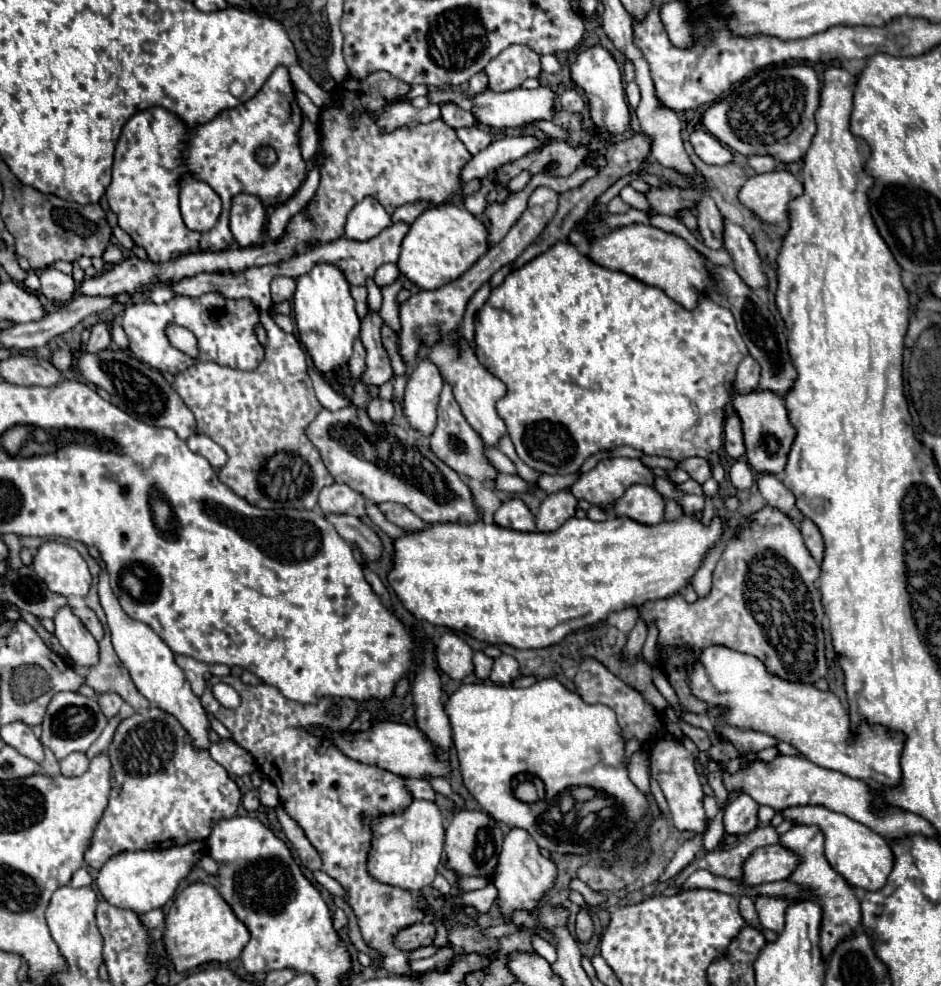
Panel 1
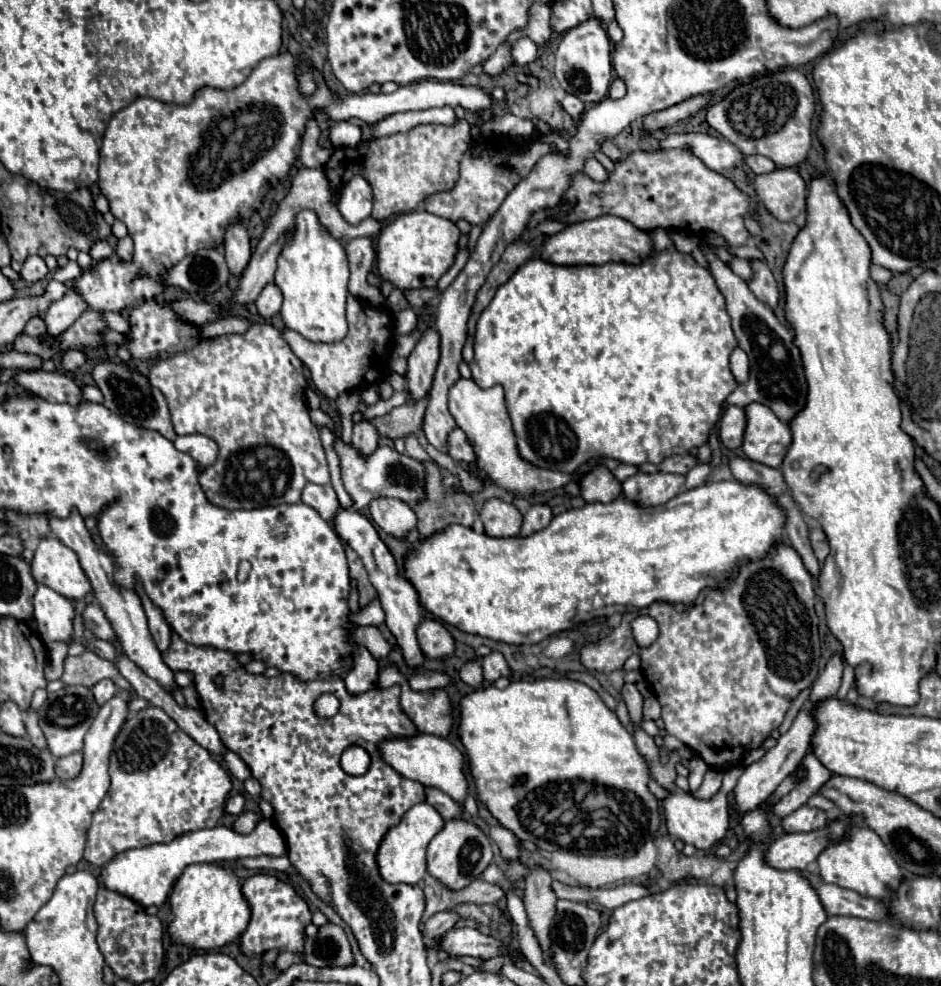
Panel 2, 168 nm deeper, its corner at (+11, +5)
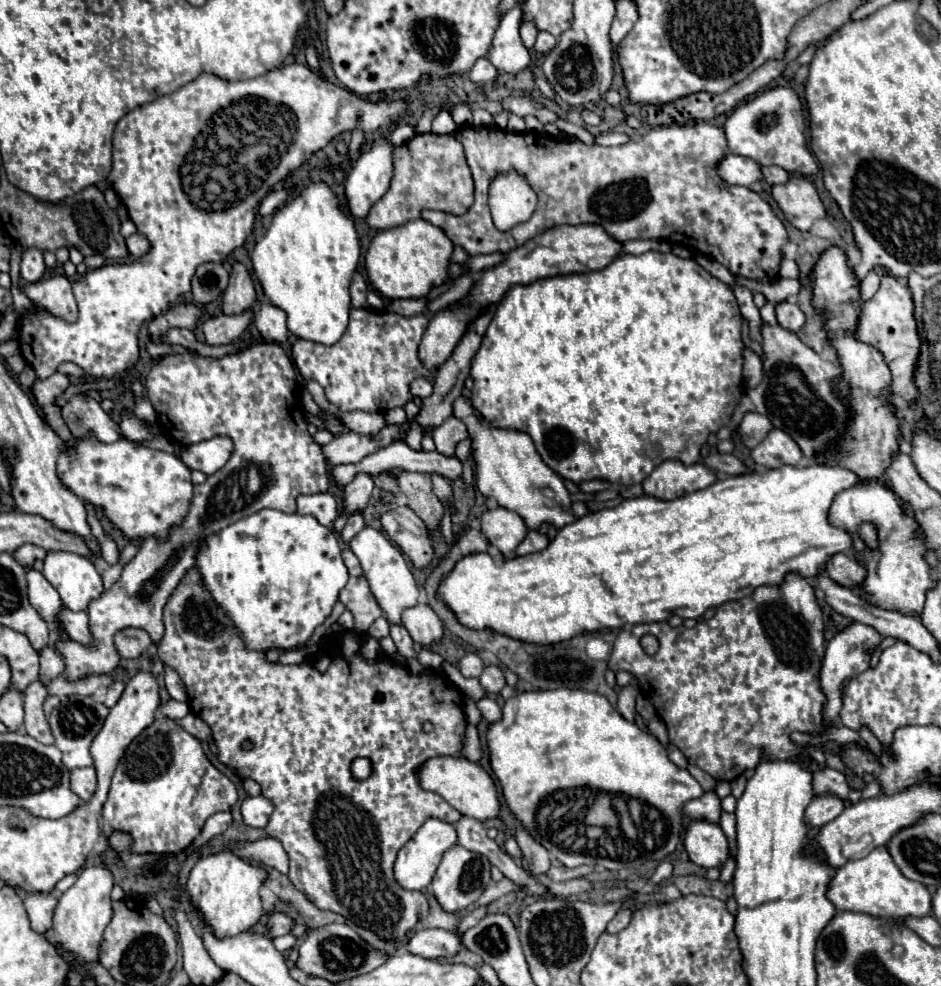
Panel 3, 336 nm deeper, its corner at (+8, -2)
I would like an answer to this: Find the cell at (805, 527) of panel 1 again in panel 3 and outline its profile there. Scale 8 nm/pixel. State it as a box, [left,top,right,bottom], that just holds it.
[826,552,866,588]

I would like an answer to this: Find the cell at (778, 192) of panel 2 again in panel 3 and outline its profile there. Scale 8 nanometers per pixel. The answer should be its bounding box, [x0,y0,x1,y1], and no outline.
[772,176,826,230]

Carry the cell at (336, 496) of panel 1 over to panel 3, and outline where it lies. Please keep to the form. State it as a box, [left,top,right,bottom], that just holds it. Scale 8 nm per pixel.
[298,492,338,526]

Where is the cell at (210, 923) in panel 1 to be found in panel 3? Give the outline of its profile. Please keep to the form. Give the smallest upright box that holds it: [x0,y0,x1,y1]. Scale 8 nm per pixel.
[186,852,266,938]

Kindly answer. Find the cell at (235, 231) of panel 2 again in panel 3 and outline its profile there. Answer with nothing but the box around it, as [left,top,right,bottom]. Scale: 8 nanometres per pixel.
[224,262,256,314]

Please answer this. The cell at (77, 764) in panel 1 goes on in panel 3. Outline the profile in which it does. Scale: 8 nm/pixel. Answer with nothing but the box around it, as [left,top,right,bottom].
[70,766,96,800]

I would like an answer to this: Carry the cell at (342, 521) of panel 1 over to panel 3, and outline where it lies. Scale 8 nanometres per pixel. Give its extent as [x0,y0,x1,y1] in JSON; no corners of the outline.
[350,526,418,624]

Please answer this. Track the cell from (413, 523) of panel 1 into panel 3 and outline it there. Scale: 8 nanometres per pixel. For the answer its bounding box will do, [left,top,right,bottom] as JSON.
[380,506,434,568]

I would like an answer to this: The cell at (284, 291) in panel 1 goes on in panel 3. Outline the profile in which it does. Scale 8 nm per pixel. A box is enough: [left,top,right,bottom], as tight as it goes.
[254,302,288,344]

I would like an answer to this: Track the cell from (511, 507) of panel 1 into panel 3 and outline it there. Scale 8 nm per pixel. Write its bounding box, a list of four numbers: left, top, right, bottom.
[482,506,528,556]

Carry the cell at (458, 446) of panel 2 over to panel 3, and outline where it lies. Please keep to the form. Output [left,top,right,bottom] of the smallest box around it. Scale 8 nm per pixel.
[432,418,466,456]

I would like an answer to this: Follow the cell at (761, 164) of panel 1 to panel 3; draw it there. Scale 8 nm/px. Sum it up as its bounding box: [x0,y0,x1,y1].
[762,166,790,184]

